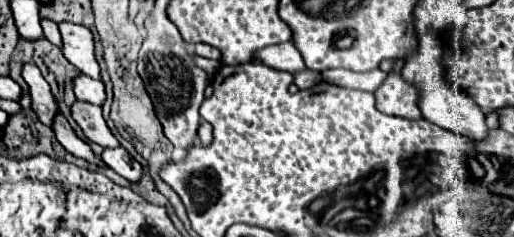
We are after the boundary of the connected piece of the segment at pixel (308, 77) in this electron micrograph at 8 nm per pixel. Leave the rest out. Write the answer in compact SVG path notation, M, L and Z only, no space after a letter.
M303 70L303 72L295 74L295 84L299 86L299 90L313 88L317 82L321 82L321 74L315 70Z

